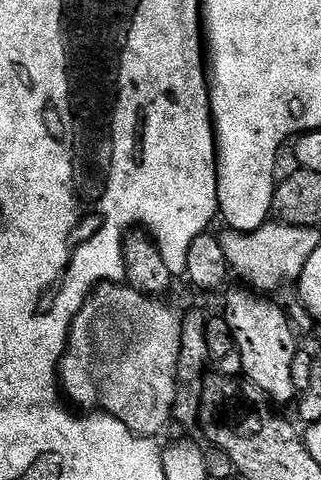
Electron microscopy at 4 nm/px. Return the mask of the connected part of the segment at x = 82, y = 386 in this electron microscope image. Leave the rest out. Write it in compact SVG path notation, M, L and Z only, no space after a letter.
M103 283L90 292L70 327L70 342L60 364L61 390L70 394L75 408L90 409L94 402L98 402L105 414L124 421L134 435L147 437L158 437L166 422L171 422L176 404L174 385L182 315L162 301L122 283Z

